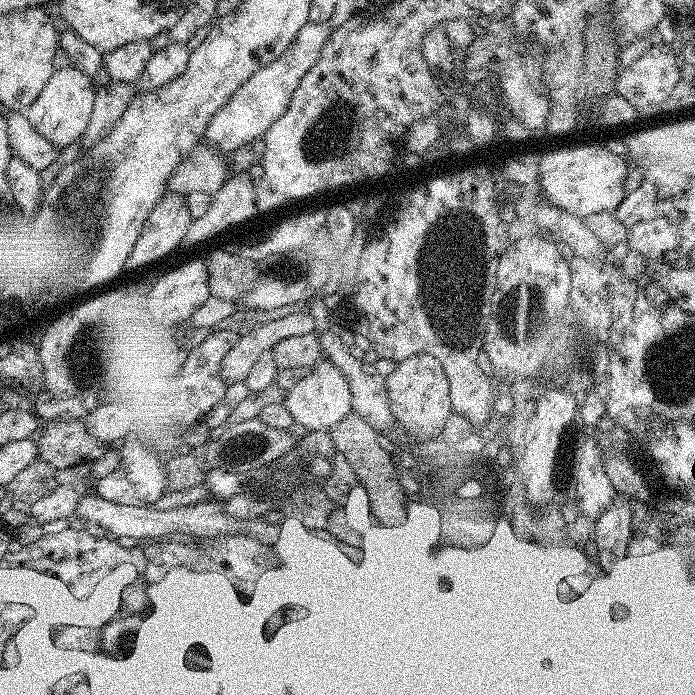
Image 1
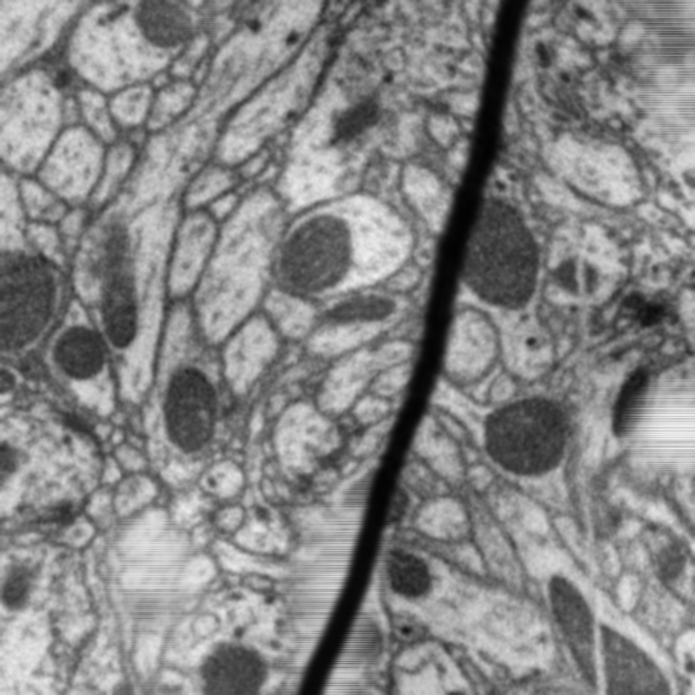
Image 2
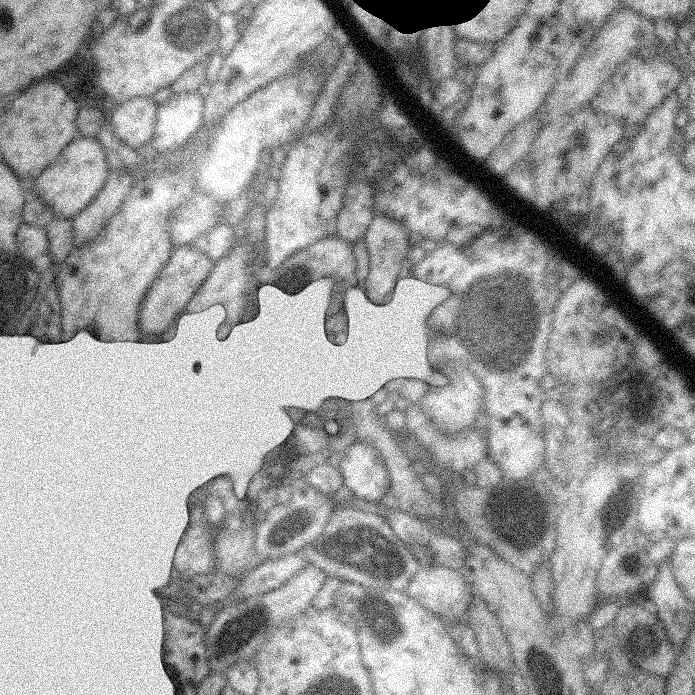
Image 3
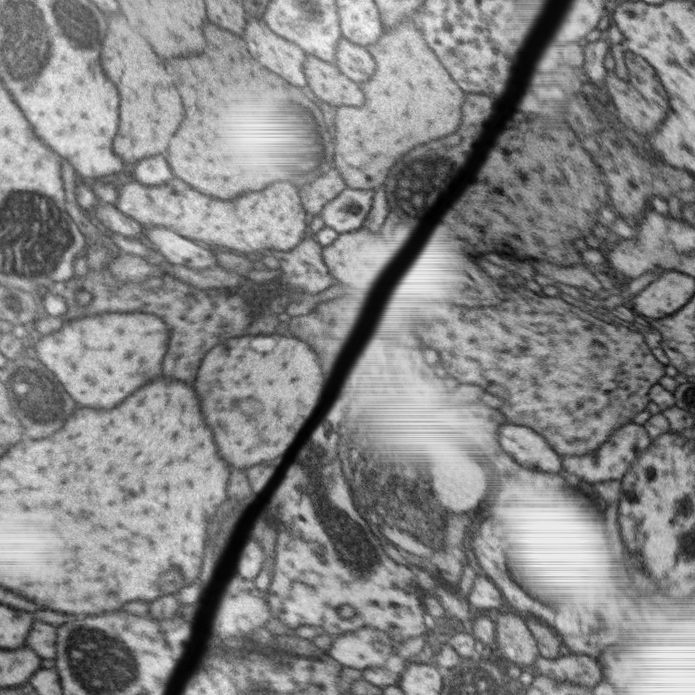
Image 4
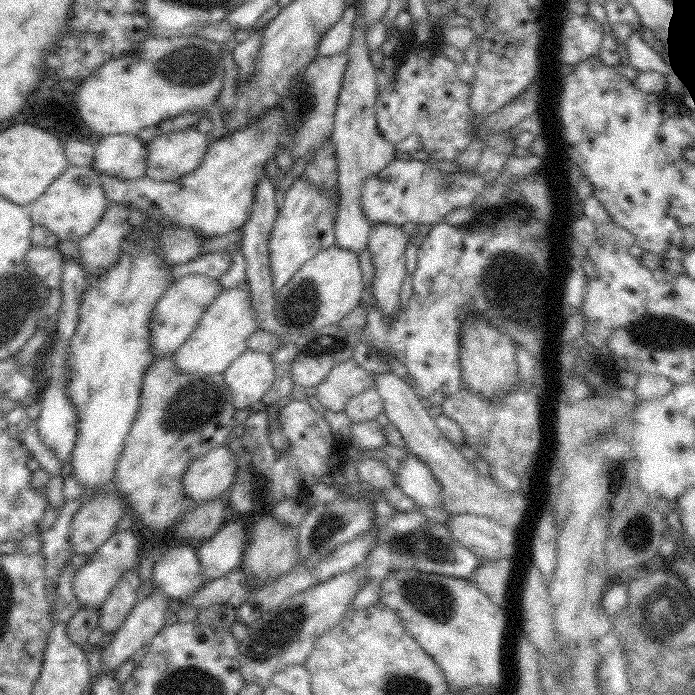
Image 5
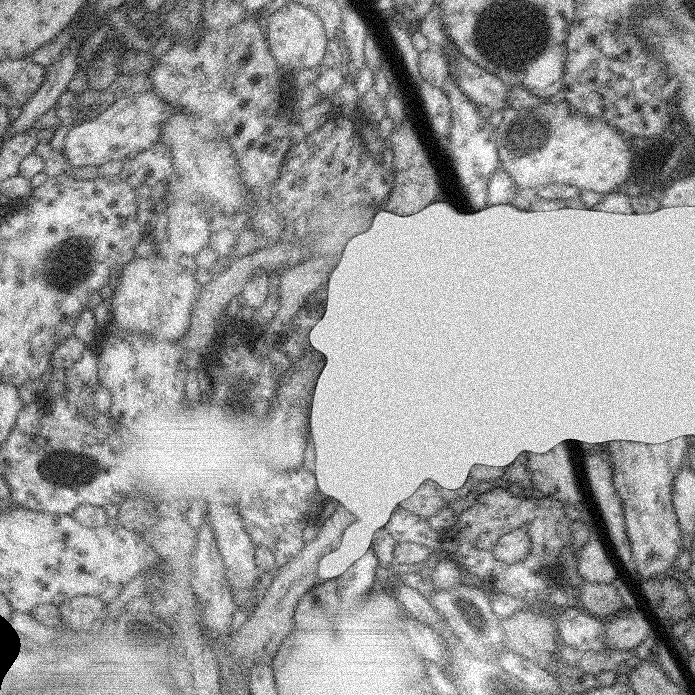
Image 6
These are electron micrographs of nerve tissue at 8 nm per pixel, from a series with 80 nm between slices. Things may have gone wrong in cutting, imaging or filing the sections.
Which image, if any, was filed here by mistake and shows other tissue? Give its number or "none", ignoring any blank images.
4

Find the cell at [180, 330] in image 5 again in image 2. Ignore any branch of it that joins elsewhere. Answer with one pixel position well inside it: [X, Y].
[194, 235]

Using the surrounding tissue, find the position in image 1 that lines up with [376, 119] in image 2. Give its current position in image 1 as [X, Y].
[339, 147]

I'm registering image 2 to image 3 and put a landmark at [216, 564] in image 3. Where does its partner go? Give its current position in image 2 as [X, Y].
[281, 542]

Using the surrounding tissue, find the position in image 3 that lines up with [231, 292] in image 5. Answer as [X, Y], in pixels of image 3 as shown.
[217, 280]

